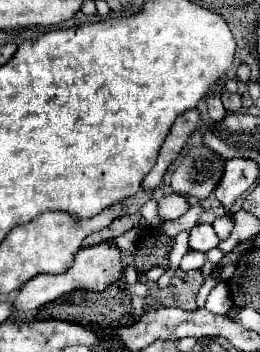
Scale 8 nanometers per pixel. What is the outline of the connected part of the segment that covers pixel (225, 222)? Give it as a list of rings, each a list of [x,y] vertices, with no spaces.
[[[224,215],[224,217],[216,219],[212,225],[214,225],[216,234],[220,239],[228,239],[228,237],[230,237],[230,233],[232,233],[232,227],[234,227],[234,219],[232,219],[232,217],[228,217],[228,215]]]

